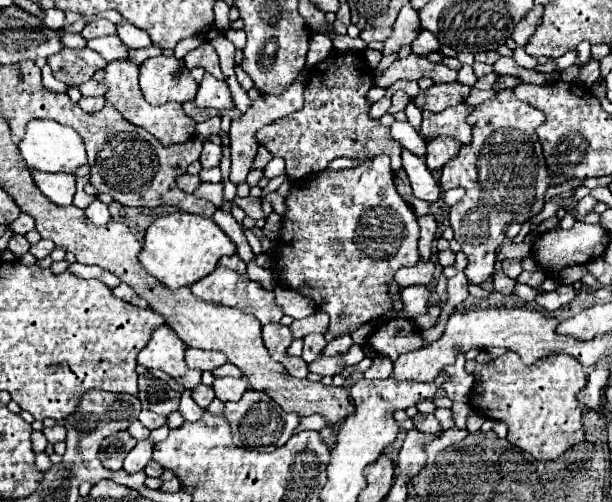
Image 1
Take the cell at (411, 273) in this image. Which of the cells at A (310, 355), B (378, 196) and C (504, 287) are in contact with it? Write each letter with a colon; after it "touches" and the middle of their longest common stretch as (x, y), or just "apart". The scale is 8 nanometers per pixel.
A: apart
B: touches (403, 267)
C: apart

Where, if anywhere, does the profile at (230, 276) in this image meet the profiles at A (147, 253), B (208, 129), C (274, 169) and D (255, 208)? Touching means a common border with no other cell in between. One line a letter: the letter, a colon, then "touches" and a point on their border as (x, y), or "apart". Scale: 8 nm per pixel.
A: touches (205, 275)
B: apart
C: apart
D: apart

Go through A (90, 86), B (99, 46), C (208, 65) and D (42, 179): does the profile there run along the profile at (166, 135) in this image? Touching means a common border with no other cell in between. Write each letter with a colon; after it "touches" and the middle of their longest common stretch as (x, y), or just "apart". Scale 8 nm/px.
A: touches (107, 86)
B: touches (118, 60)
C: apart
D: apart

